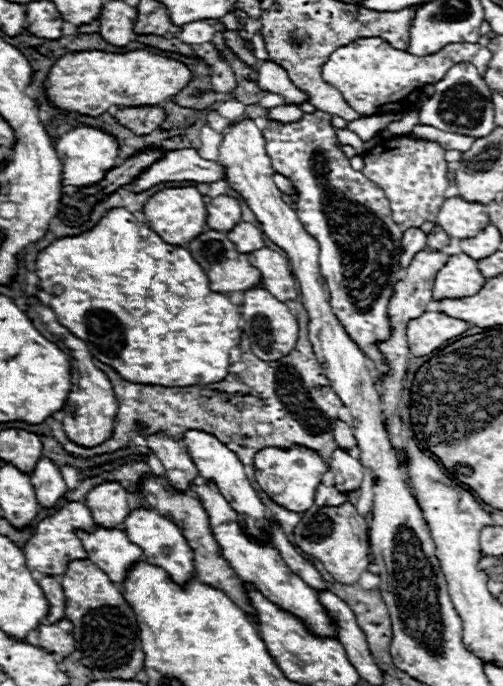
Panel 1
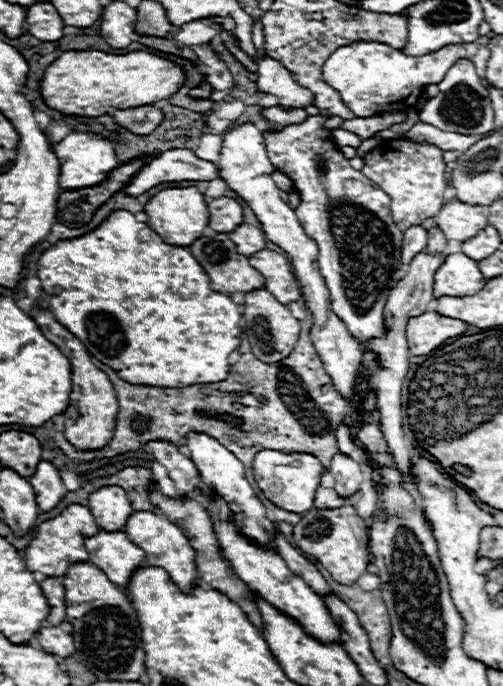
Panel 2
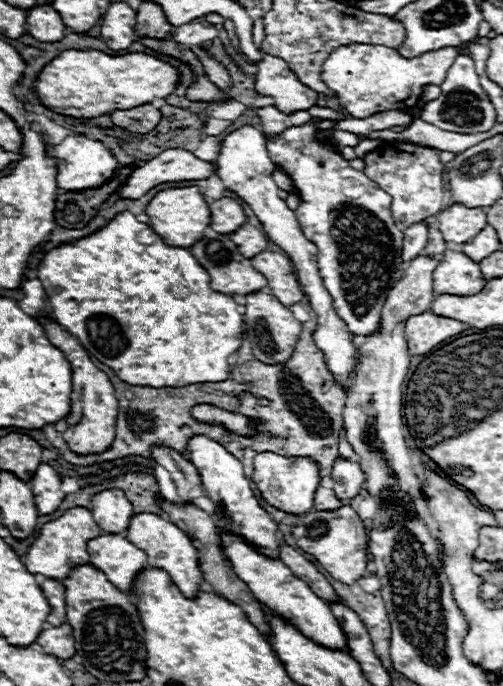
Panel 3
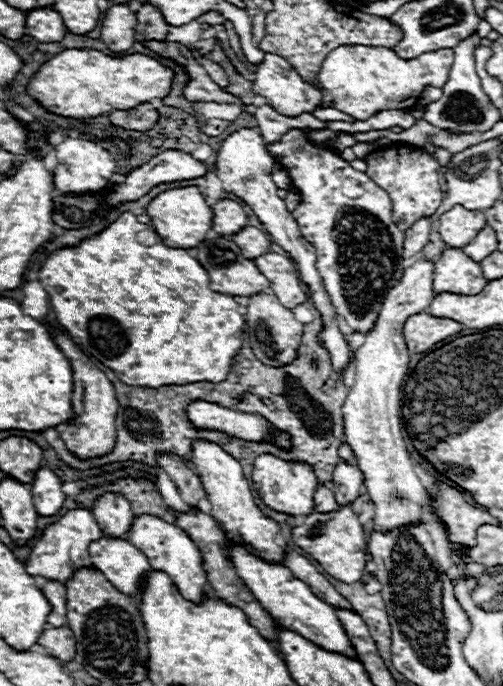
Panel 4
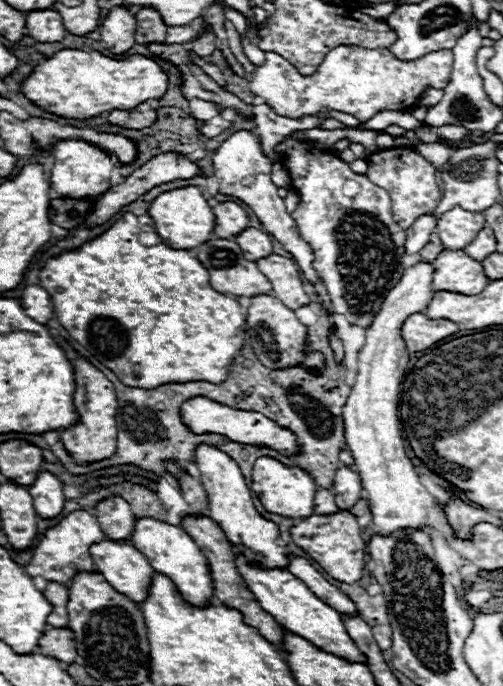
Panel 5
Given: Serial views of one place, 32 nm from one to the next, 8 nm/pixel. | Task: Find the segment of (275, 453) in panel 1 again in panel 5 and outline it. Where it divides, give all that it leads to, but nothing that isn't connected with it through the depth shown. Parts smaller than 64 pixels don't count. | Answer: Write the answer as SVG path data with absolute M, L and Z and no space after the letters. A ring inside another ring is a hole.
M262 456L254 462L252 490L258 494L260 502L264 504L264 508L268 512L282 514L288 518L310 516L310 512L338 512L338 506L334 502L334 494L328 488L316 490L314 478L306 470L302 470L298 466L296 468L286 466L286 464L278 462L276 458L270 458L270 456ZM314 492L316 492L316 496L314 496ZM312 502L314 502L314 510L312 510Z

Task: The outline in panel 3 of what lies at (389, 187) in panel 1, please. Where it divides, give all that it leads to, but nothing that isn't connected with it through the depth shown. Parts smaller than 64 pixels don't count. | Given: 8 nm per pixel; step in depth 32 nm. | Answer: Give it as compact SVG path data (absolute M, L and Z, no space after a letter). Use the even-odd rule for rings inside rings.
M382 142L376 150L364 156L364 162L366 168L362 172L392 196L392 218L398 228L406 230L410 224L418 224L442 210L444 164L440 162L438 148L418 146L412 142Z

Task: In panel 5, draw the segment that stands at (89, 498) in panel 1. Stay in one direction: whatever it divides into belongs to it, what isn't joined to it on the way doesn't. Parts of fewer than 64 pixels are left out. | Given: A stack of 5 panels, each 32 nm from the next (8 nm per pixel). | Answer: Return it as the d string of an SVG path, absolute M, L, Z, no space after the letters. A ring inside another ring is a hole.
M108 496L100 500L94 508L94 516L100 522L100 528L112 540L128 540L134 528L136 516L130 510L130 504L120 496Z

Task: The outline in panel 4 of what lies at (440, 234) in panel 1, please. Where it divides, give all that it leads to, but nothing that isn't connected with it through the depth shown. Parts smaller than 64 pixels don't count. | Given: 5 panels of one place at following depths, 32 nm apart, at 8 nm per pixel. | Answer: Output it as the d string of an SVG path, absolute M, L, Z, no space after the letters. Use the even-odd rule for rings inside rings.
M432 230L432 232L430 232L430 242L428 242L426 248L422 250L422 256L426 256L428 260L436 260L444 250L446 250L446 244L444 244L442 236L440 236L436 230Z

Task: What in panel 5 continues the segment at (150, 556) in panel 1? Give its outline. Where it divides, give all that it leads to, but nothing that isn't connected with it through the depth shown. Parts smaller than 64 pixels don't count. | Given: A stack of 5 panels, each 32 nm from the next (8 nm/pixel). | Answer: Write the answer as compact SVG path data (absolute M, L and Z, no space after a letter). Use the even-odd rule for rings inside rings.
M144 516L144 518L136 520L130 542L150 560L150 564L156 572L166 574L176 584L176 588L178 588L178 592L182 592L184 600L190 600L192 604L208 604L212 600L214 588L212 588L206 558L204 558L202 550L196 546L196 542L182 528Z

